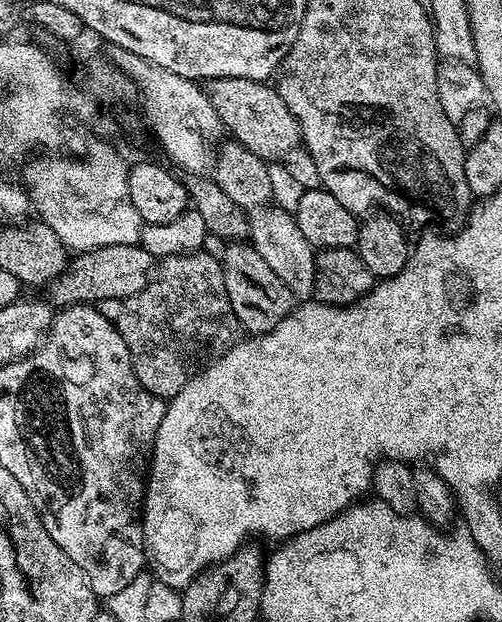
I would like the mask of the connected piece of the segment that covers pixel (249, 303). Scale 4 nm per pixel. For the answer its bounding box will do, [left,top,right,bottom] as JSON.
[220,241,294,336]

